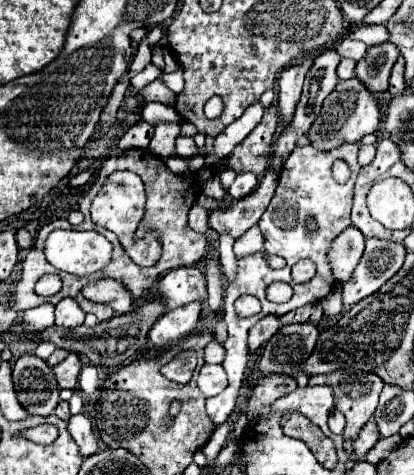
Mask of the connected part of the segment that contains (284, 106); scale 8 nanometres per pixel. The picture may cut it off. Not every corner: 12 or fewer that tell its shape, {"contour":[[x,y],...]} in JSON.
{"contour":[[313,59],[283,69],[277,107],[281,121],[293,119],[305,73]]}

